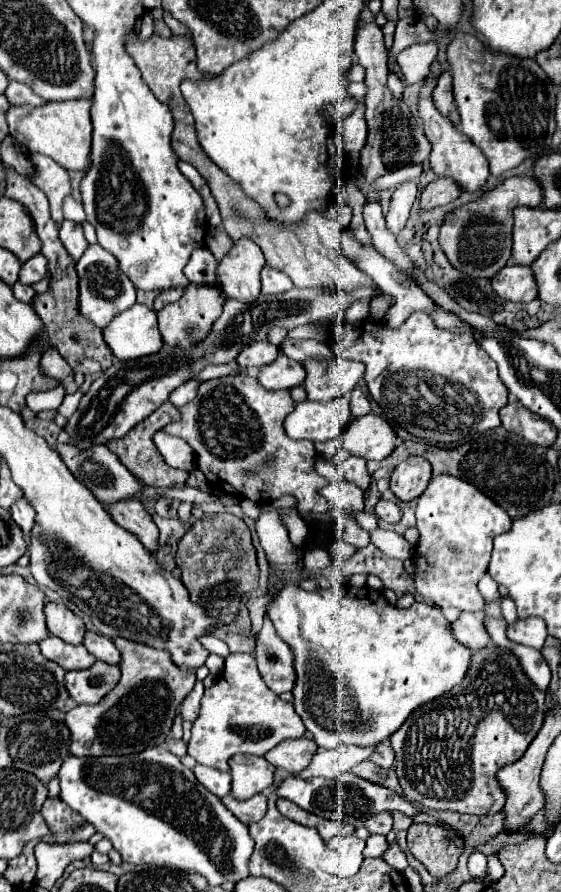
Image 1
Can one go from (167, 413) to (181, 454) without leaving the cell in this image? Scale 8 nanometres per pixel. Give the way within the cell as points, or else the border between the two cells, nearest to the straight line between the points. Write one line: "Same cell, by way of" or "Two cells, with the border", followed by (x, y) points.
Two cells, with the border (161, 431), (156, 432), (153, 441), (164, 457), (166, 464), (172, 468), (189, 473)

